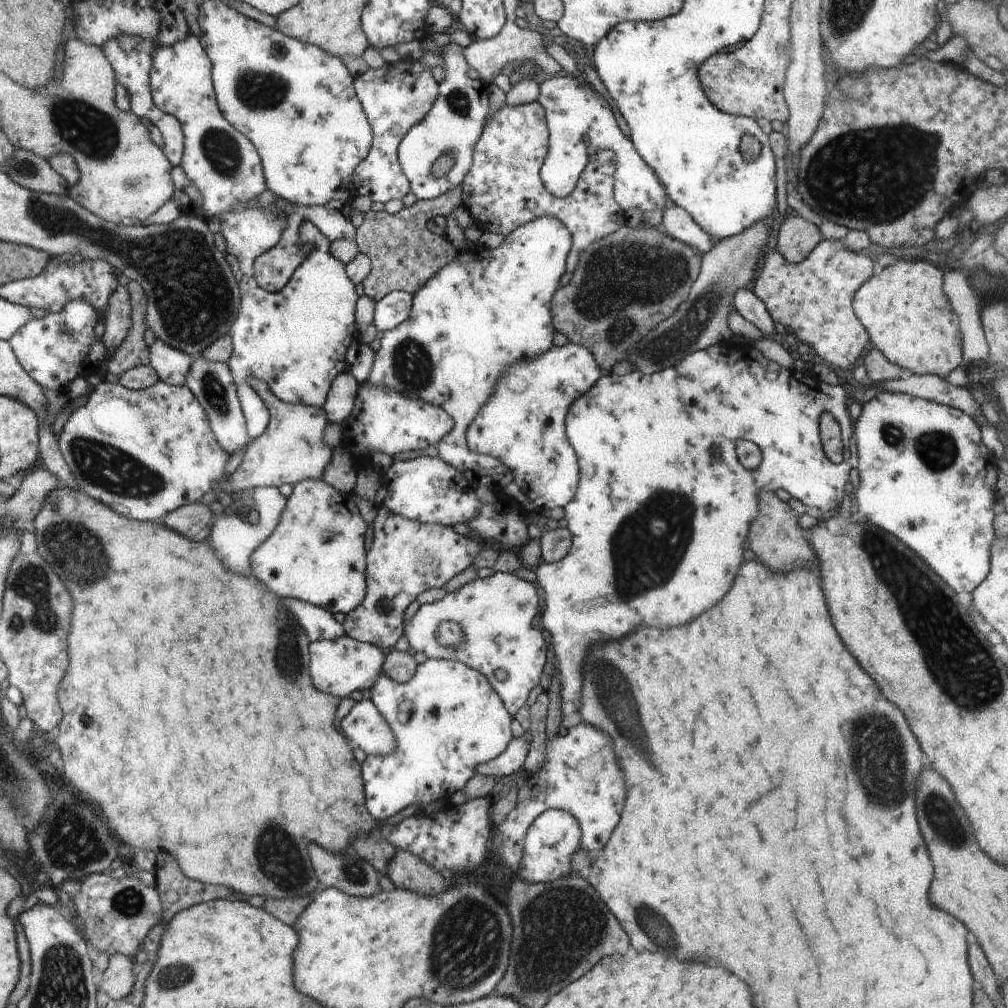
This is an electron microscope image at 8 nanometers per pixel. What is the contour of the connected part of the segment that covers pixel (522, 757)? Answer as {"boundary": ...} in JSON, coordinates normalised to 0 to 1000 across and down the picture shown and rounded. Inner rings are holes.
{"boundary":[[[522,727],[515,731],[509,731],[502,744],[496,750],[481,756],[479,759],[474,759],[471,762],[471,768],[500,771],[513,767],[516,762],[519,762],[525,747],[526,736],[524,734],[526,734],[526,730]]]}

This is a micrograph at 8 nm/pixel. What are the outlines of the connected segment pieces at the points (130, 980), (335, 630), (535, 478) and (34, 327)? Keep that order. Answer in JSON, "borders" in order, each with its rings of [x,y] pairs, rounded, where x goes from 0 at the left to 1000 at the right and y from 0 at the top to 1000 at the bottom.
{"borders":[[[[115,945],[108,950],[107,960],[101,968],[100,980],[109,991],[118,993],[130,985],[134,975],[134,952]]],[[[282,593],[279,601],[292,611],[292,615],[302,624],[309,638],[334,634],[342,629],[340,618],[336,618],[332,610],[318,601],[293,593]]],[[[563,340],[559,344],[553,344],[549,341],[540,351],[530,354],[529,356],[517,356],[512,358],[509,362],[502,365],[502,369],[496,373],[496,379],[492,381],[492,387],[486,397],[477,404],[471,416],[466,420],[463,425],[462,435],[464,444],[471,449],[477,451],[486,451],[487,453],[493,454],[496,458],[499,458],[509,470],[509,476],[514,481],[514,484],[520,488],[530,498],[533,506],[537,507],[542,504],[548,506],[548,504],[560,504],[569,493],[574,483],[574,460],[573,452],[571,452],[570,446],[567,441],[563,438],[563,434],[561,430],[561,415],[563,411],[563,406],[567,399],[569,399],[576,391],[581,391],[587,382],[597,373],[596,365],[592,362],[588,351],[581,345],[569,340]]],[[[71,299],[63,304],[59,311],[46,311],[44,315],[29,317],[14,334],[8,338],[18,359],[26,368],[26,371],[41,384],[52,385],[56,389],[64,389],[71,376],[79,373],[98,371],[105,367],[104,343],[101,334],[104,323],[99,319],[99,313],[83,299]]]]}

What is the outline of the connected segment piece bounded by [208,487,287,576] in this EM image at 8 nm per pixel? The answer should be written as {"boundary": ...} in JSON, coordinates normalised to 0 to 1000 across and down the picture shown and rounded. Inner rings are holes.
{"boundary":[[[256,483],[251,486],[253,489],[249,493],[248,500],[251,502],[252,515],[249,518],[242,518],[235,510],[232,511],[213,511],[209,516],[208,530],[206,531],[206,540],[218,554],[218,558],[228,563],[234,569],[248,571],[247,554],[250,548],[254,546],[274,524],[282,503],[285,501],[285,494],[276,487],[275,483]]]}

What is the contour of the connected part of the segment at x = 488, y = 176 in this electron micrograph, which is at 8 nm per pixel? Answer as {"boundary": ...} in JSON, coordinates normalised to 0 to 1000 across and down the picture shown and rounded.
{"boundary":[[[534,101],[521,104],[501,103],[481,121],[478,133],[472,140],[469,149],[469,162],[461,175],[457,187],[457,203],[466,208],[469,218],[480,229],[506,232],[515,224],[536,215],[552,216],[566,232],[566,247],[563,256],[562,270],[569,270],[576,250],[588,240],[594,239],[604,232],[621,224],[620,208],[610,199],[608,193],[611,156],[608,149],[597,148],[585,152],[585,160],[578,167],[570,188],[563,194],[552,196],[546,191],[535,176],[535,169],[545,150],[545,127],[540,106]]]}

